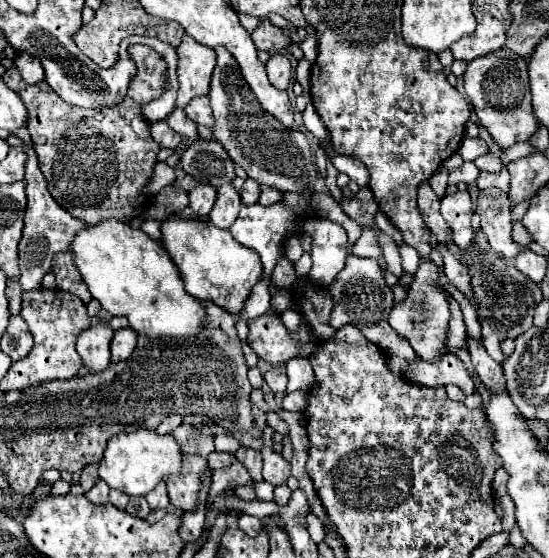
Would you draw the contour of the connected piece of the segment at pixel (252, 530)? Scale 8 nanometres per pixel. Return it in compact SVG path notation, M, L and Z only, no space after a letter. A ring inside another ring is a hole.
M242 514L242 516L240 516L240 528L242 528L248 536L258 536L258 532L262 530L262 522L260 522L260 518Z

